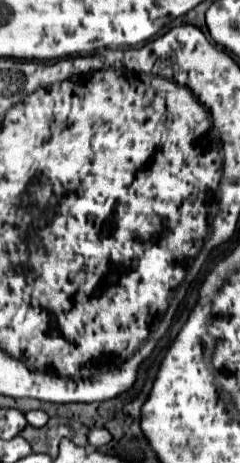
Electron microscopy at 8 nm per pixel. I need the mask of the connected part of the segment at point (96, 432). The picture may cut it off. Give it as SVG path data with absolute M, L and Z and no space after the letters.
M91 429L91 433L89 433L89 443L91 443L93 447L107 445L111 439L113 439L113 437L111 437L111 433L109 433L109 431L105 431L105 429Z

